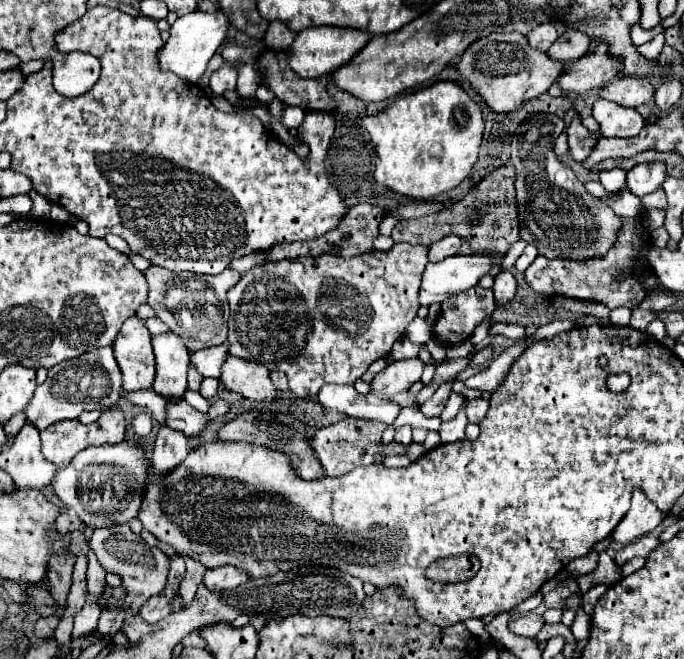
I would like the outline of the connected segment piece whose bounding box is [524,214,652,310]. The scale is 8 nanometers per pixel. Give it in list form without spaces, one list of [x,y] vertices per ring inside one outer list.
[[[636,214],[636,216],[630,216],[630,218],[622,218],[622,228],[618,230],[618,236],[612,244],[612,248],[606,252],[606,256],[594,256],[594,258],[586,258],[586,260],[566,260],[566,258],[546,258],[546,256],[536,256],[536,260],[528,266],[528,270],[524,272],[524,282],[536,292],[536,294],[544,294],[544,296],[554,296],[554,294],[560,294],[560,296],[570,296],[570,298],[580,298],[580,300],[594,300],[594,302],[600,302],[604,306],[608,306],[610,310],[612,308],[618,308],[618,306],[628,306],[628,308],[634,308],[636,304],[634,302],[642,302],[646,298],[646,290],[644,286],[640,284],[640,276],[644,272],[650,270],[652,274],[652,266],[648,262],[648,252],[652,248],[652,240],[650,240],[650,234],[644,226],[644,214]]]

